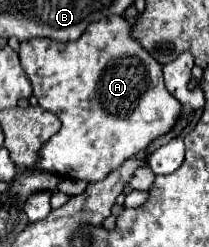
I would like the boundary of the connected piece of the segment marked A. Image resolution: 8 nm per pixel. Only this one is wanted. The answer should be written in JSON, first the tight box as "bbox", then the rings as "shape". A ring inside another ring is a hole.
{"bbox":[20,17,182,181],"shape":[[[106,17],[90,23],[78,41],[60,43],[54,39],[30,39],[20,43],[20,61],[32,81],[34,97],[38,105],[62,121],[62,129],[48,139],[40,149],[36,171],[58,173],[60,177],[80,181],[102,181],[106,173],[118,169],[122,161],[144,151],[154,139],[166,135],[178,119],[182,105],[174,99],[162,79],[162,65],[142,49],[142,45],[130,37],[130,25],[122,17]]]}

